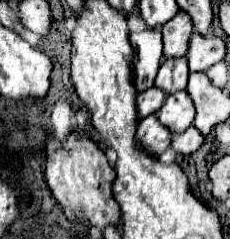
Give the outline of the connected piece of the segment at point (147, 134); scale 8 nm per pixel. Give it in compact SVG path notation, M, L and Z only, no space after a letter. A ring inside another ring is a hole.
M149 115L139 123L135 139L143 151L151 151L155 157L159 157L171 143L169 129L157 121L157 115Z

